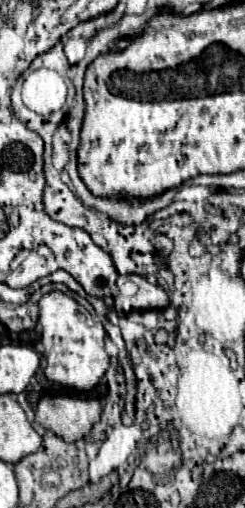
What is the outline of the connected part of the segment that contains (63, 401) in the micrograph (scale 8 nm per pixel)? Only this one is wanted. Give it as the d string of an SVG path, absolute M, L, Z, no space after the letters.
M44 397L36 407L36 423L56 433L62 441L84 439L100 419L102 403L98 399L78 397Z

